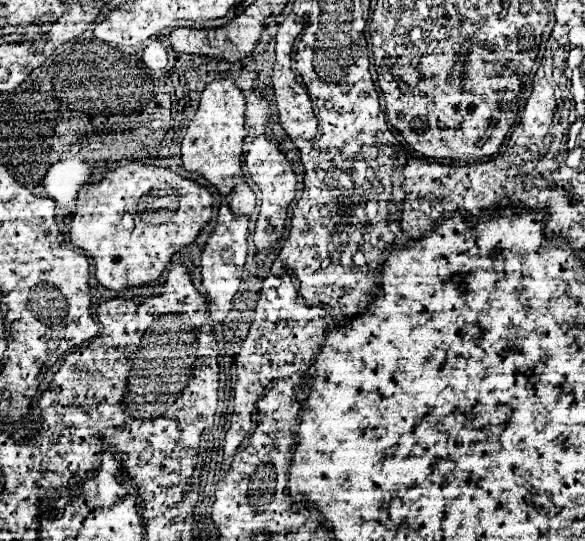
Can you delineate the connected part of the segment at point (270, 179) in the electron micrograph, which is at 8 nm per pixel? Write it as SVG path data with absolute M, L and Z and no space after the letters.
M258 136L250 144L250 152L246 156L246 166L248 166L252 182L260 190L260 216L258 216L256 232L254 232L254 246L256 246L256 250L266 250L266 248L272 248L284 234L288 206L292 204L294 194L296 194L296 176L292 172L290 162L286 160L286 156L272 142L268 142L266 136Z

